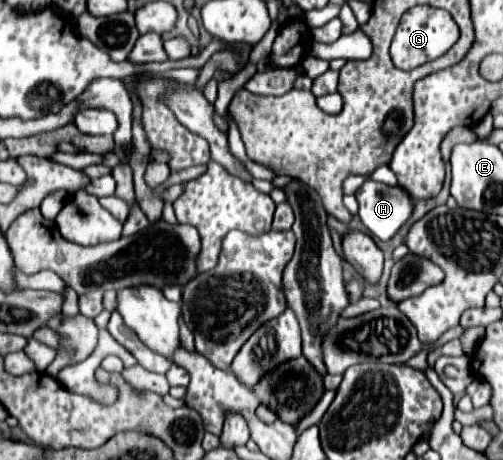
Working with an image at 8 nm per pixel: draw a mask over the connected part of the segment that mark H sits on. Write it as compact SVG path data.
M367 180L355 192L355 198L359 204L357 214L361 222L381 240L389 240L413 212L413 204L401 186L391 188L381 182Z

